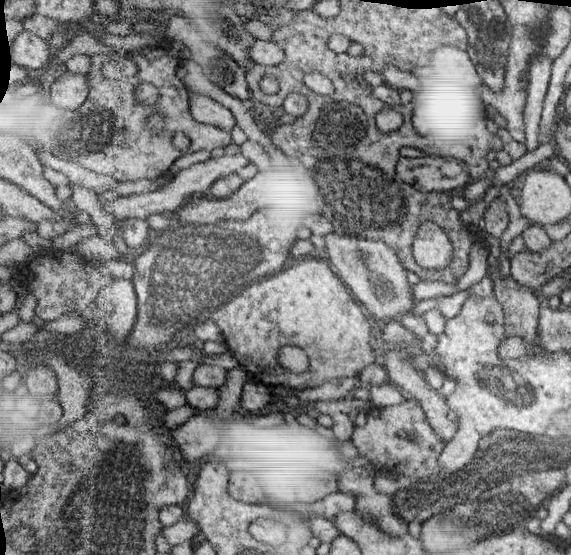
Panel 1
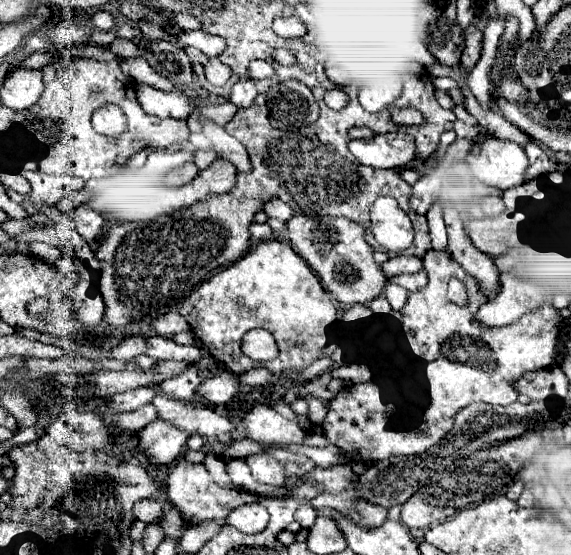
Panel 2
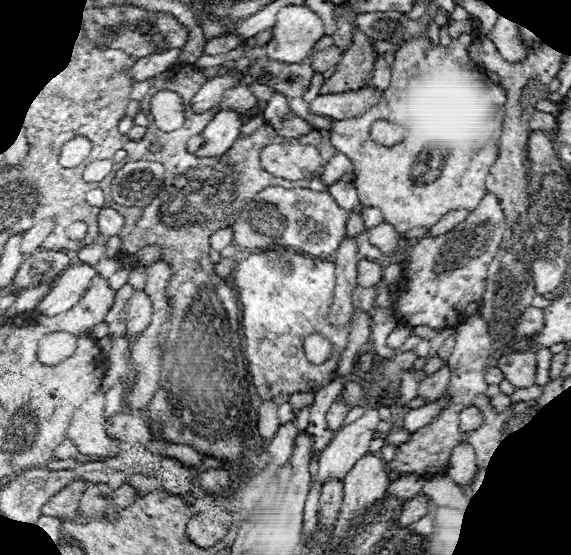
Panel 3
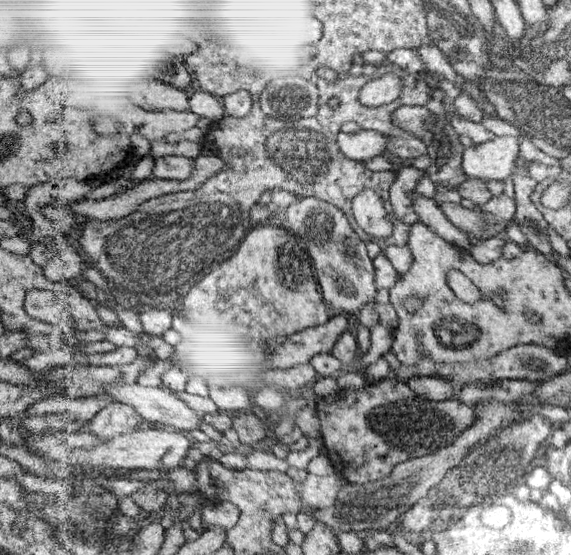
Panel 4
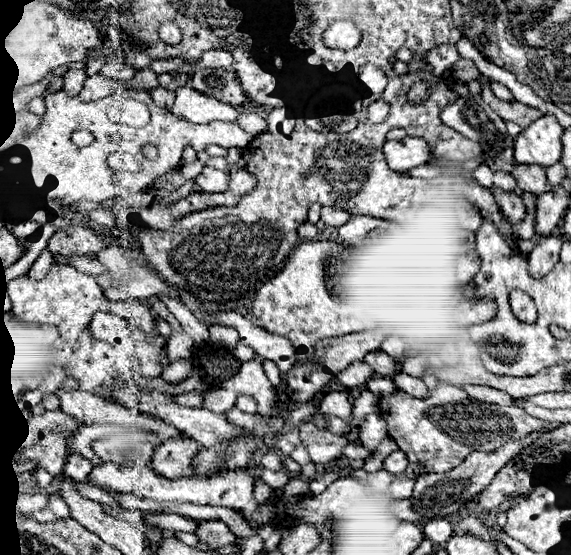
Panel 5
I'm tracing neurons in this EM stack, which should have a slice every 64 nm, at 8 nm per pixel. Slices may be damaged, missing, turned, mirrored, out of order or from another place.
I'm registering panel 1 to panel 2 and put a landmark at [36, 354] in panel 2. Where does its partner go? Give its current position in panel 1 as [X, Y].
[67, 350]

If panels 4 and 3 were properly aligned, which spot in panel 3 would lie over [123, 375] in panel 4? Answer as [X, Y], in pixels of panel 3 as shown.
[297, 487]

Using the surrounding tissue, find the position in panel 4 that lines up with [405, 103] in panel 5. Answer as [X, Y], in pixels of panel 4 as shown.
[362, 99]

